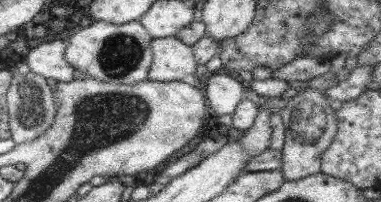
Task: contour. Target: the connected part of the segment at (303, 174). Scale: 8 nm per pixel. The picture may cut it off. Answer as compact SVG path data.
M313 88L301 89L294 98L287 100L286 106L281 110L285 126L285 143L282 149L283 165L279 171L286 181L297 181L321 173L323 153L329 149L338 132L337 116L329 107L324 92Z

